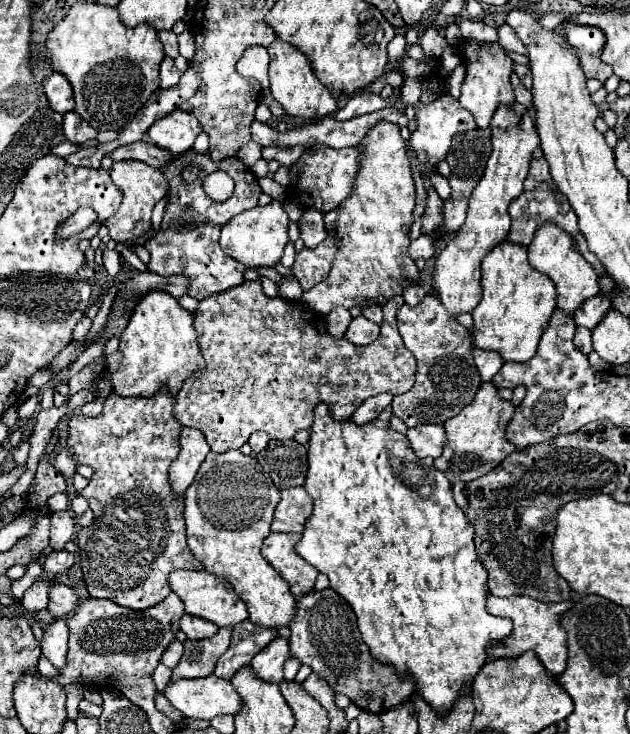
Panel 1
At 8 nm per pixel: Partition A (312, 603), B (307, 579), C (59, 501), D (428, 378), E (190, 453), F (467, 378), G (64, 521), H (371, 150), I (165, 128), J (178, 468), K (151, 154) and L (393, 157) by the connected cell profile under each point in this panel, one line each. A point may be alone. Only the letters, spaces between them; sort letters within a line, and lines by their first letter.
A
B
C
D F
E J
G
H L
I
K

